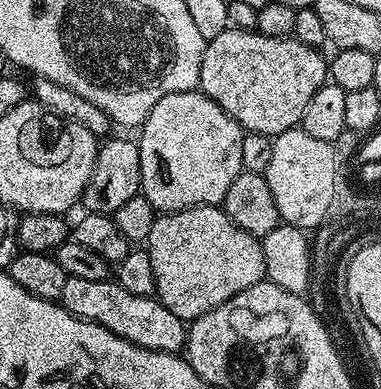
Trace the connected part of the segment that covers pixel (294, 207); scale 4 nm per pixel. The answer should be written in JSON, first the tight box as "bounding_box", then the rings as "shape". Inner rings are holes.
{"bounding_box":[263,128,338,232],"shape":[[[299,128],[275,135],[272,143],[274,153],[263,175],[266,184],[270,184],[274,204],[278,204],[280,221],[283,225],[305,232],[315,231],[323,226],[333,213],[332,205],[335,207],[338,202],[338,191],[332,184],[338,168],[336,147],[326,140],[317,140],[310,136],[310,132]]]}

